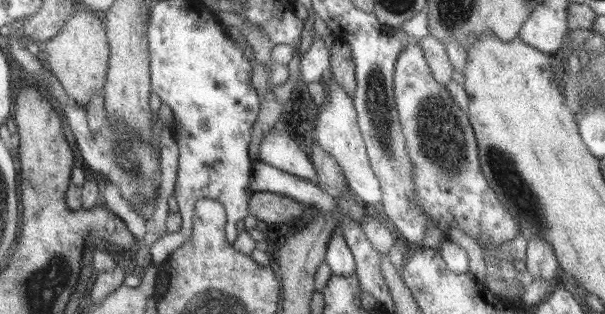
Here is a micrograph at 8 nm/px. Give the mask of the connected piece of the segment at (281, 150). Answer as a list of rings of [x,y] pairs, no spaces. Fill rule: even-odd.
[[[275,128],[268,132],[259,147],[263,163],[317,185],[317,169],[303,148],[287,132]]]

